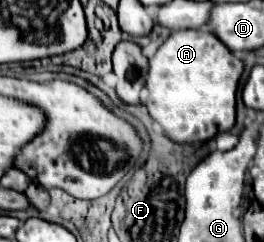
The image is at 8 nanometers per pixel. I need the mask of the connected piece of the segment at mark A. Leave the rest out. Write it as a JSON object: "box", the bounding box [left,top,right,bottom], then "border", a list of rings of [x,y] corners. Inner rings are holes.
{"box":[146,29,244,143],"border":[[[182,29],[174,31],[156,55],[150,59],[150,71],[146,79],[148,99],[146,107],[154,121],[164,127],[164,133],[176,143],[202,143],[218,133],[230,131],[236,123],[236,89],[244,71],[244,61],[232,55],[228,47],[222,47],[214,35],[206,29]]]}

